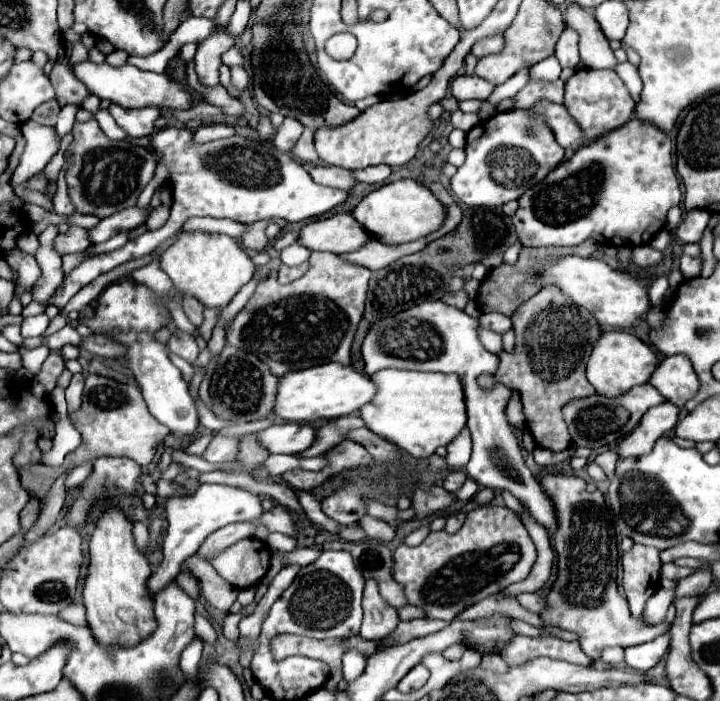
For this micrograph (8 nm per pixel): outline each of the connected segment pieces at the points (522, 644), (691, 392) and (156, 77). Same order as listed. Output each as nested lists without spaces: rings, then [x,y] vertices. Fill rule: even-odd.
[[[514,635],[510,643],[500,651],[500,657],[510,667],[526,665],[536,657],[562,659],[576,665],[592,665],[592,659],[580,649],[578,641],[564,641],[552,635],[538,635],[538,637]]]
[[[672,355],[666,357],[654,371],[650,385],[654,385],[676,407],[684,409],[684,403],[698,393],[700,379],[686,355]]]
[[[84,61],[84,63],[78,63],[78,65],[72,65],[76,77],[86,83],[88,91],[100,99],[108,99],[112,103],[118,103],[122,107],[160,107],[160,109],[190,109],[192,103],[194,103],[194,97],[190,95],[190,91],[170,79],[168,75],[164,73],[152,73],[152,71],[142,71],[134,65],[122,65],[122,67],[112,67],[108,63],[102,63],[102,65],[96,65],[92,61]]]

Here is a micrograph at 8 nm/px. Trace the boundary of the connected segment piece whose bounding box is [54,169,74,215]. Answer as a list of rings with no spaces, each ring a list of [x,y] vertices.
[[[64,169],[60,171],[60,177],[58,177],[58,191],[54,195],[54,211],[56,213],[74,213],[74,207],[70,205],[70,199],[68,199],[68,191],[66,191],[66,183],[64,183]]]

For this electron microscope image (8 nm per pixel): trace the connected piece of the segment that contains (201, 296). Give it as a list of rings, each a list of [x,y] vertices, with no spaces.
[[[182,231],[178,235],[178,241],[174,241],[160,255],[160,267],[174,281],[176,289],[182,289],[182,293],[190,293],[206,307],[226,307],[240,291],[240,287],[252,279],[256,269],[256,265],[236,243],[236,239],[224,233],[204,231]]]

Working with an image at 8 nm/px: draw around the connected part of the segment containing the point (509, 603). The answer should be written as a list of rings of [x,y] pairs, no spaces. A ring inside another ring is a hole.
[[[498,591],[496,595],[492,595],[490,599],[484,599],[482,603],[476,603],[472,607],[466,607],[458,619],[462,621],[472,621],[472,619],[484,619],[484,617],[490,617],[490,615],[508,615],[508,617],[516,617],[520,621],[526,621],[534,627],[542,627],[542,621],[536,613],[530,613],[526,611],[518,601],[516,597],[500,597],[502,591]]]

